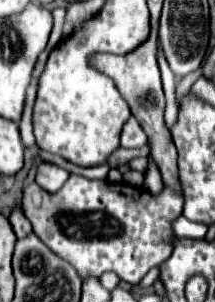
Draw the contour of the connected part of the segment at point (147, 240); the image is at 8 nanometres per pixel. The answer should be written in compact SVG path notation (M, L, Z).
M70 175L66 187L62 187L58 193L48 193L36 183L30 183L24 189L22 211L32 223L34 233L40 237L40 241L60 259L68 261L78 271L82 281L88 277L100 277L106 271L114 271L122 281L138 285L152 267L158 267L170 257L174 249L172 223L182 215L182 199L174 195L174 191L166 191L166 187L158 197L152 197L146 189L132 187L124 181L110 183L108 179L100 181Z

